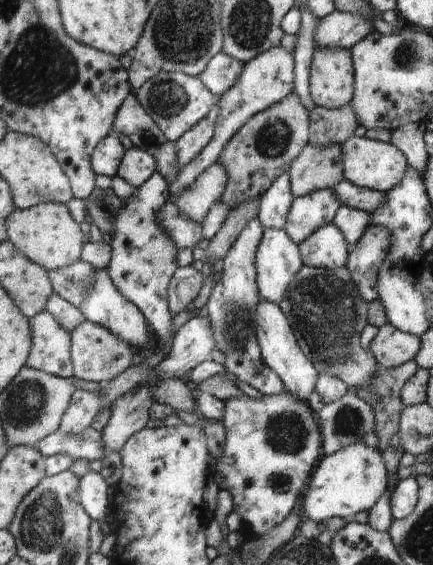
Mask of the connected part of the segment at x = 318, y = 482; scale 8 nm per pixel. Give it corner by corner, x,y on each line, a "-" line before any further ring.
362,441
322,458
304,493
302,518
322,523
336,516
349,520
358,512
369,511
386,490
385,462
377,448
367,446

